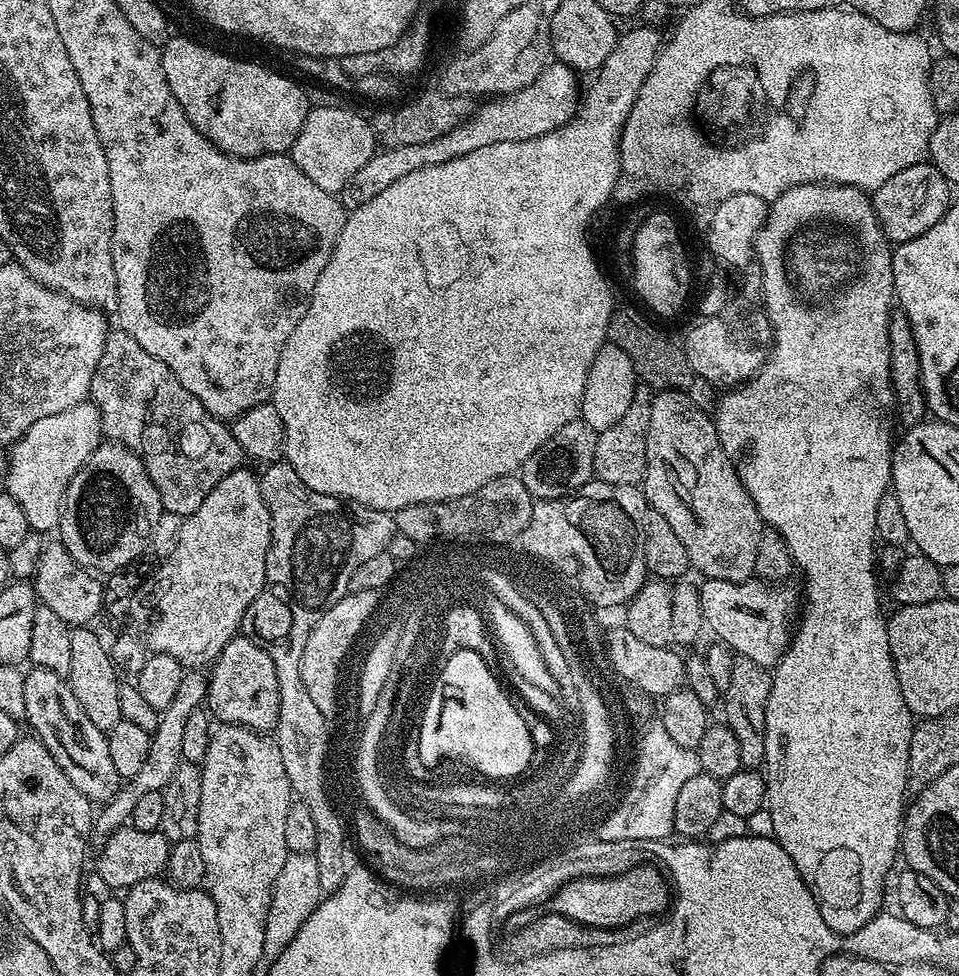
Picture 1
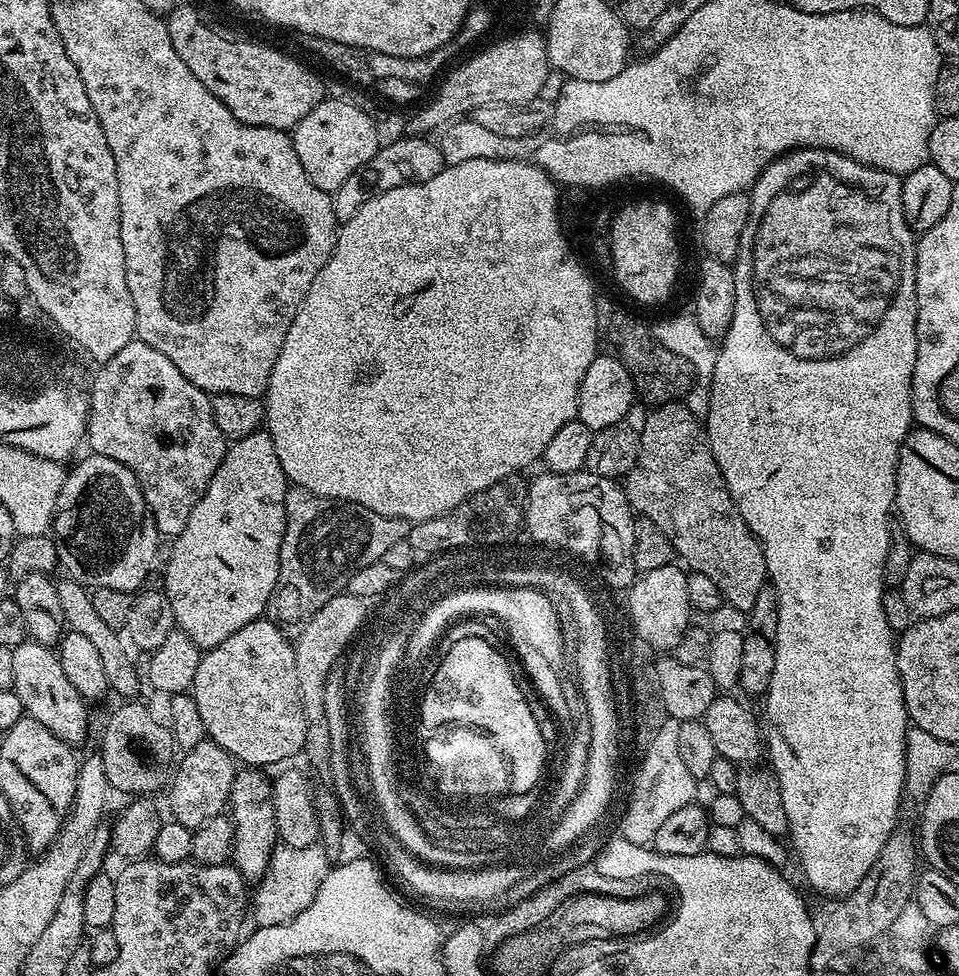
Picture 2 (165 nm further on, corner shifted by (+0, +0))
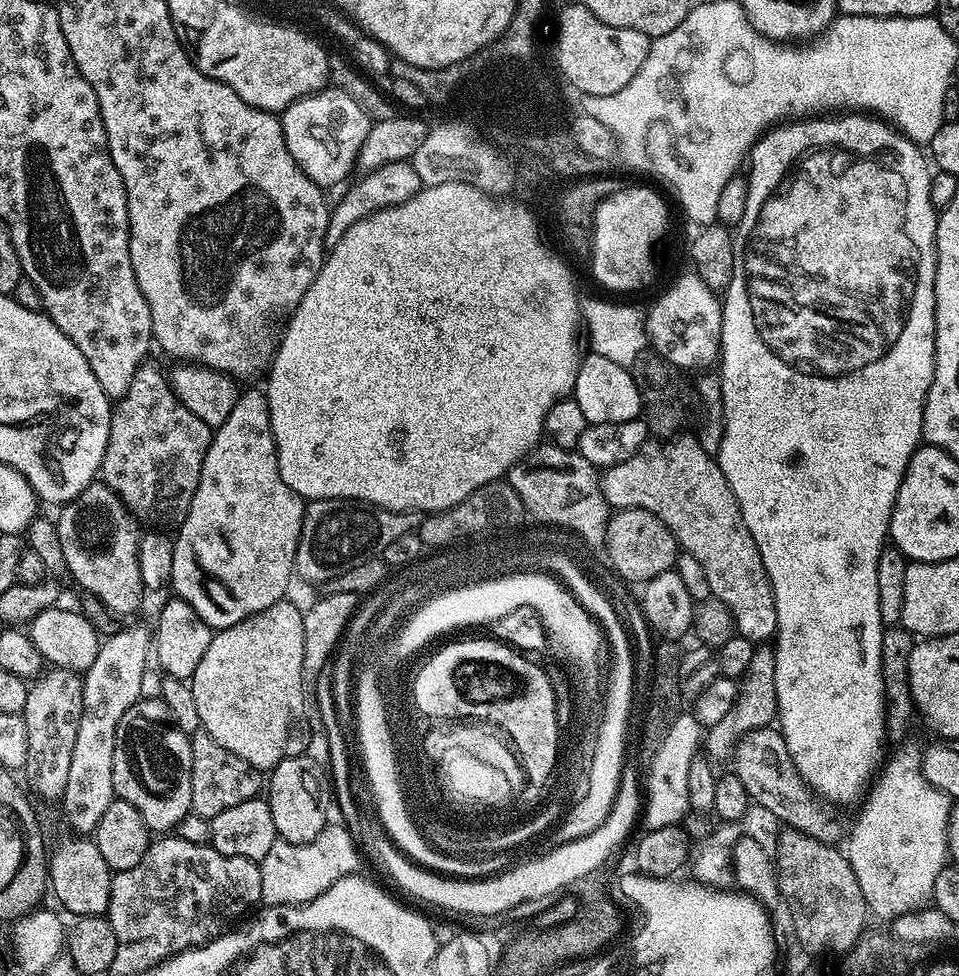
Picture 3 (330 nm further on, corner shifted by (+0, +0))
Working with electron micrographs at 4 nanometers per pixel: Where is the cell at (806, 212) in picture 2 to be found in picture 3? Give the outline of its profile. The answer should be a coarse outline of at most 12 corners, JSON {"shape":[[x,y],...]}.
{"shape":[[750,153],[715,457],[815,795],[885,759],[878,554],[936,365],[933,173]]}

